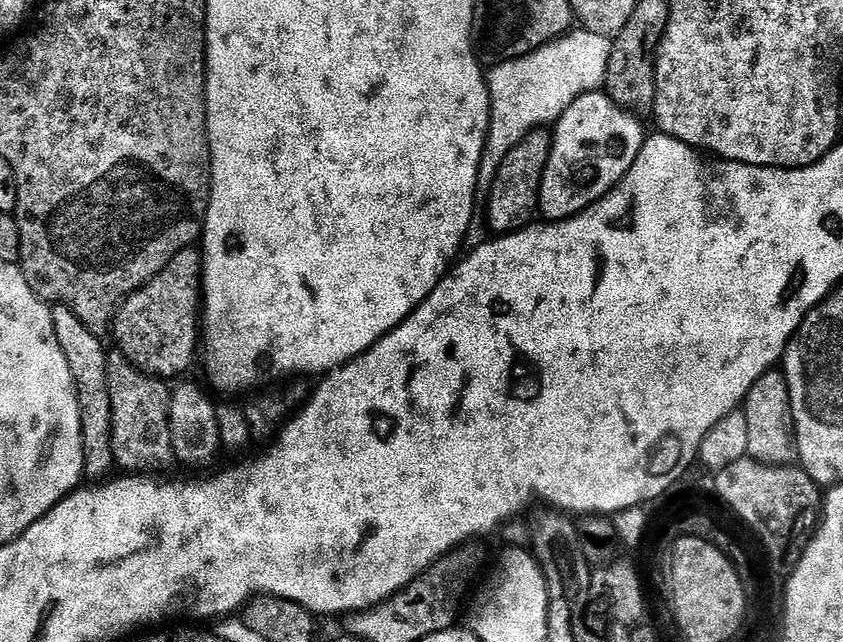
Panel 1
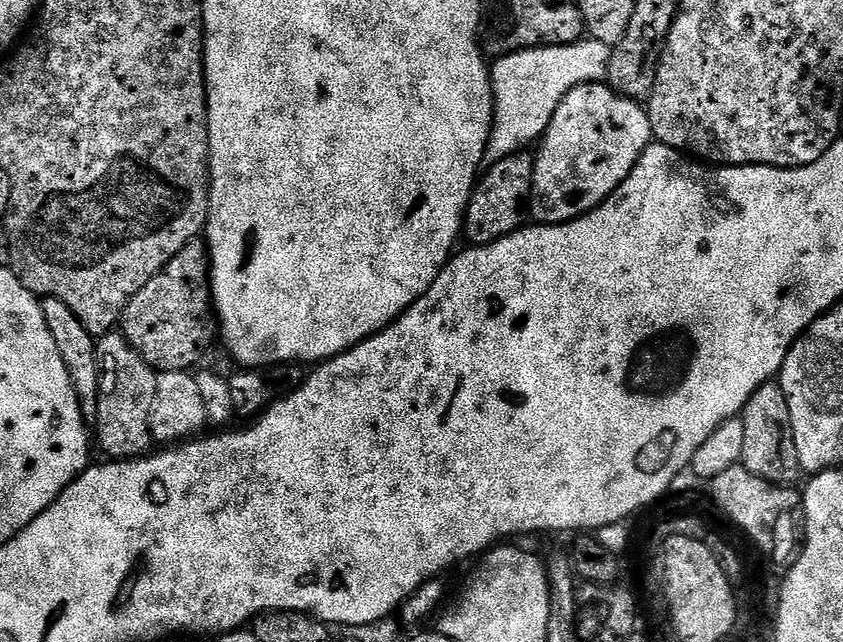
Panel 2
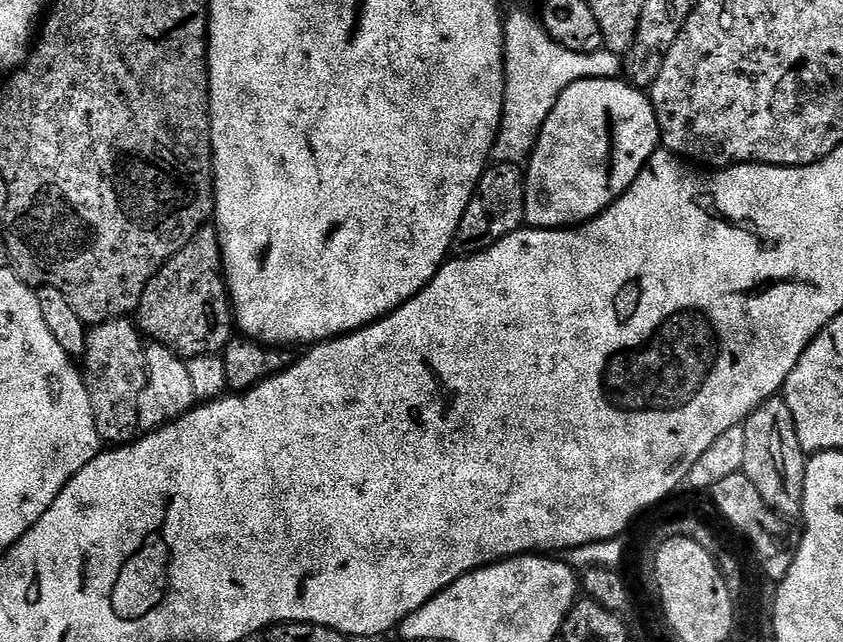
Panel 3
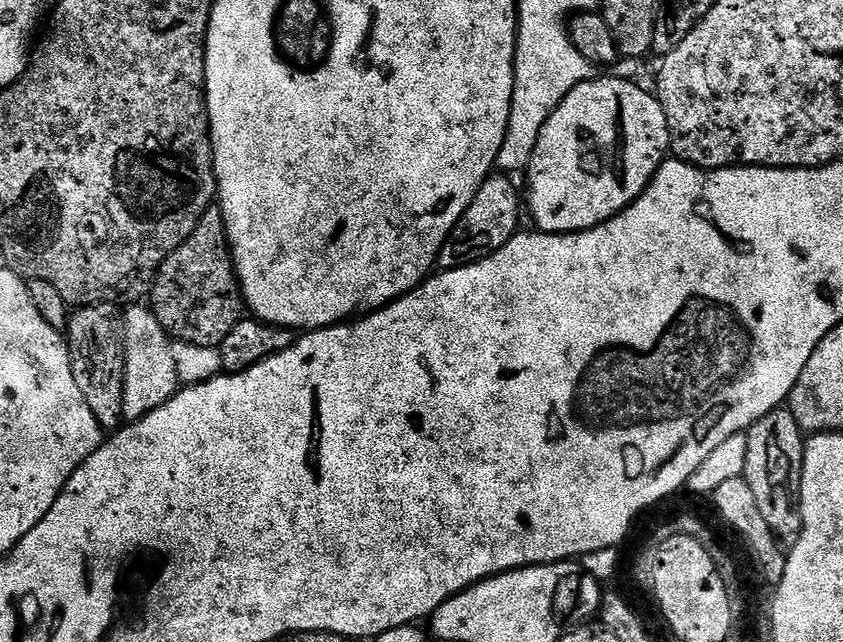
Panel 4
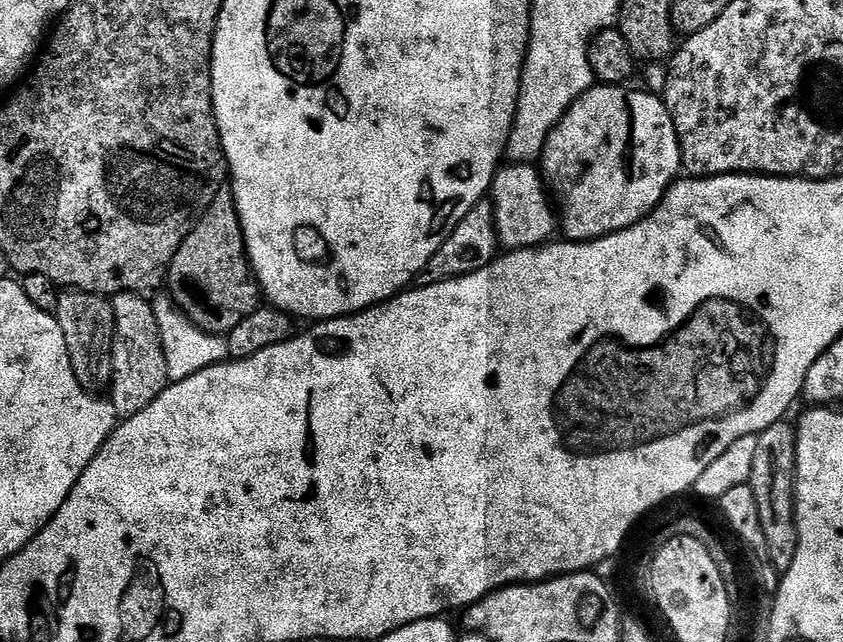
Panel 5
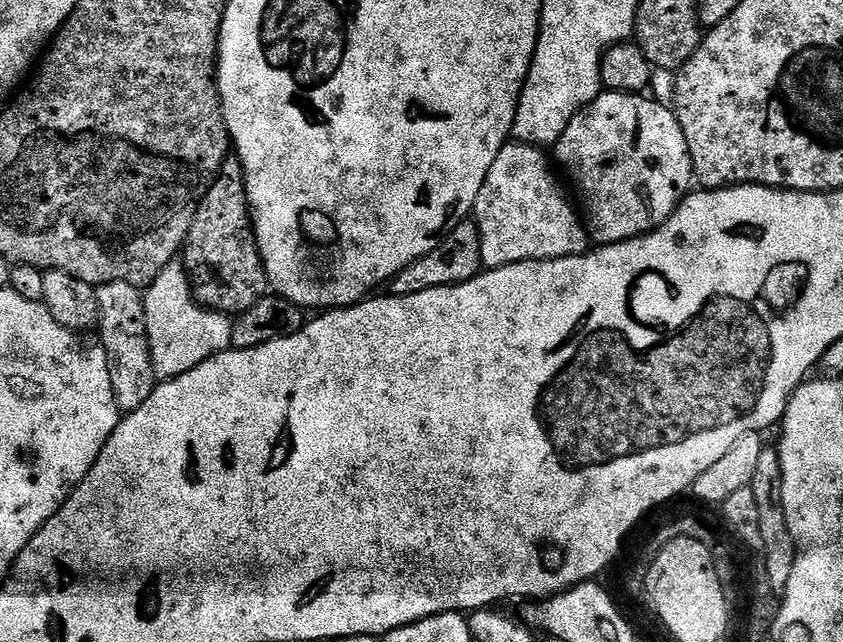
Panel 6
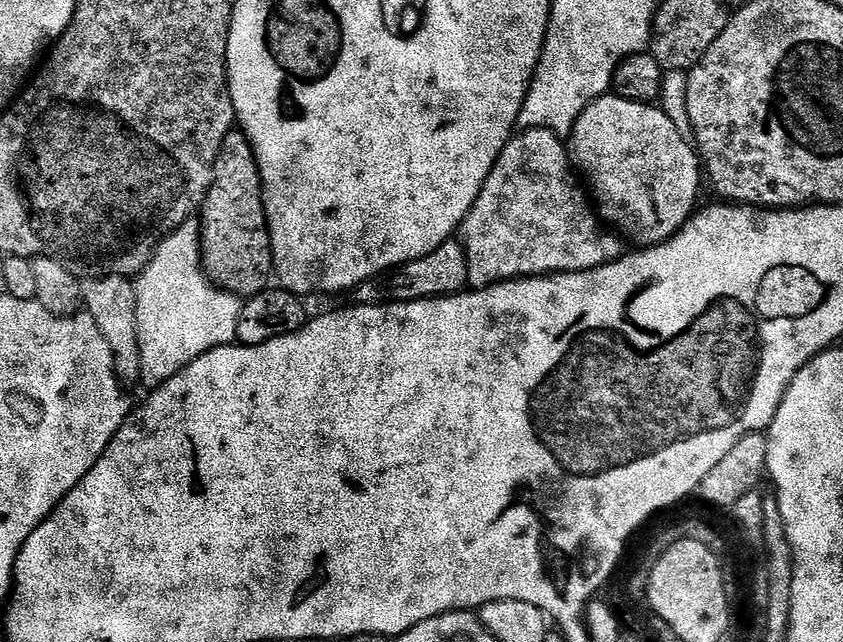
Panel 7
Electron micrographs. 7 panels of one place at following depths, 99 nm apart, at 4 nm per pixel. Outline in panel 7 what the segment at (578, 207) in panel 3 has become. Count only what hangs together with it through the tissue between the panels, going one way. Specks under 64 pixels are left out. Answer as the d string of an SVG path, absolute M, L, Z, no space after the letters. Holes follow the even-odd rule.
M615 94L598 97L572 127L570 159L586 184L588 179L587 187L590 192L592 187L594 200L596 195L594 208L601 221L617 233L625 232L641 249L667 243L697 211L696 195L700 192L700 180L702 184L702 164L695 147L678 134L663 107L638 104Z

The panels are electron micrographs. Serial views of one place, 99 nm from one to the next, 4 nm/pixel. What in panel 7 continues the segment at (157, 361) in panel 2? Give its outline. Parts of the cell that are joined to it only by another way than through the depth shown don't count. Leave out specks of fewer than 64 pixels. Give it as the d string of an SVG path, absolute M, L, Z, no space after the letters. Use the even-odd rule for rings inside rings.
M242 130L226 134L226 142L222 142L222 150L216 159L212 185L204 196L199 216L202 256L212 283L231 296L241 298L268 291L274 280L274 265L268 215L264 212L264 187L252 143Z

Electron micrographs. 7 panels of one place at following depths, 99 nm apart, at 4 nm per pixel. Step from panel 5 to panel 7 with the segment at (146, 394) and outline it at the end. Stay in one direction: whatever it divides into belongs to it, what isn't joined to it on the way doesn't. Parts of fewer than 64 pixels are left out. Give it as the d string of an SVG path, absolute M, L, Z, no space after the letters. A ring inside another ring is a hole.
M98 276L89 279L82 288L82 304L87 315L94 318L98 330L102 330L102 338L110 342L110 350L114 354L114 370L121 385L135 385L142 370L142 354L138 346L135 283L122 276Z

